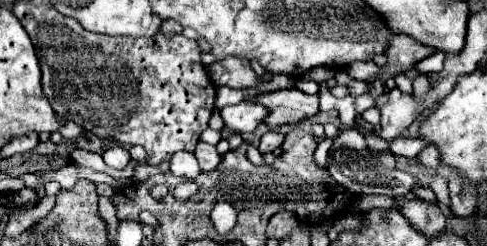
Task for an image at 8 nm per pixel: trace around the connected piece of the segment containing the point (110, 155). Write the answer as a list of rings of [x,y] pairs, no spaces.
[[[109,148],[103,152],[103,160],[107,166],[111,168],[117,168],[117,170],[123,170],[127,164],[129,164],[129,152],[125,148]]]

